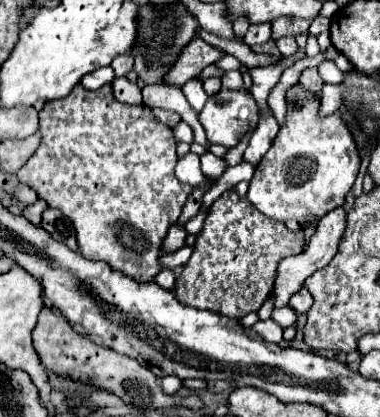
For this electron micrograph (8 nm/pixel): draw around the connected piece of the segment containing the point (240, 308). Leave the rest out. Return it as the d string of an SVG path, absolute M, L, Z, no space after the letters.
M234 191L222 193L210 207L202 231L196 235L196 245L192 251L192 257L184 265L184 271L176 277L174 295L182 305L198 307L198 309L210 309L218 311L226 317L240 319L242 315L248 315L252 311L258 311L260 305L268 299L278 263L294 253L300 253L304 249L304 233L292 233L284 227L284 223L278 223L274 219L266 219L256 207L250 207L250 201L246 197L238 197Z

